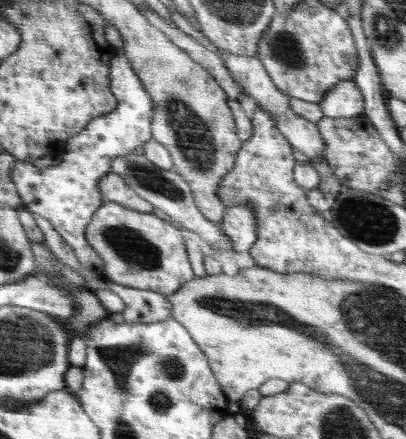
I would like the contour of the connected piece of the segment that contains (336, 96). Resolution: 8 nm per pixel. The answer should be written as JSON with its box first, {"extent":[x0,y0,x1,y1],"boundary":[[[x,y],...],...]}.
{"extent":[318,80,365,118],"boundary":[[[341,80],[318,104],[328,118],[350,118],[365,110],[364,94],[352,80]]]}

